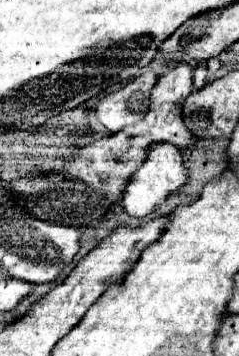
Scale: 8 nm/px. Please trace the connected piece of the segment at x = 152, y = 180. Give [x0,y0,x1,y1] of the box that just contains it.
[123,144,189,218]

